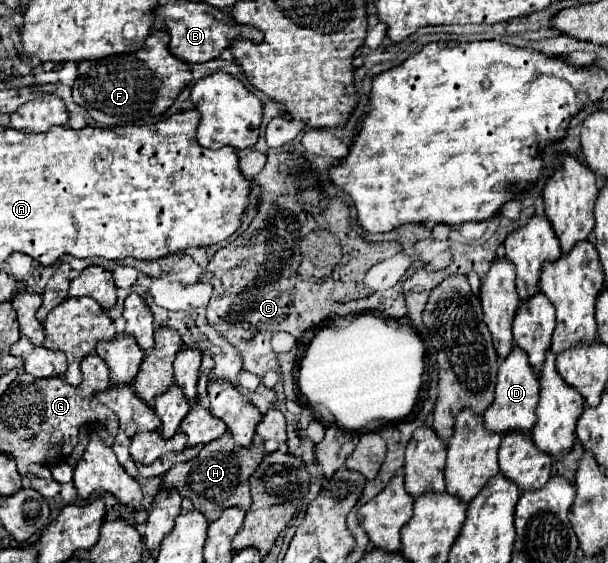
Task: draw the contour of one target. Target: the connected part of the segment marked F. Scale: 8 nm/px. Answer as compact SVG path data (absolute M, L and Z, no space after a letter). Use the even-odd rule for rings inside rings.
M154 30L146 38L144 46L136 54L124 56L122 62L80 62L78 78L72 86L74 102L82 106L100 126L150 124L152 118L172 106L176 96L192 78L188 64L168 52L168 40L168 32Z

